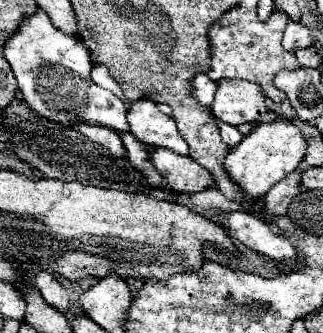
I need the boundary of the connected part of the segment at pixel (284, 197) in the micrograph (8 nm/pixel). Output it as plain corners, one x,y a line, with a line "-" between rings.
296,169
290,175
286,175
282,181
278,181
266,195
264,195
264,209
266,215
280,217
286,215
292,199
300,195
300,181
302,181
302,171

